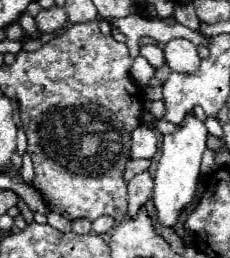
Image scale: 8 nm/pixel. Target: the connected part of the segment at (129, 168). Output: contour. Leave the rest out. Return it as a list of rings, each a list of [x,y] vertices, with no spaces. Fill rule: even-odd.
[[[130,160],[130,162],[126,164],[126,170],[124,170],[124,180],[130,182],[136,174],[148,170],[148,166],[150,166],[150,160]]]

